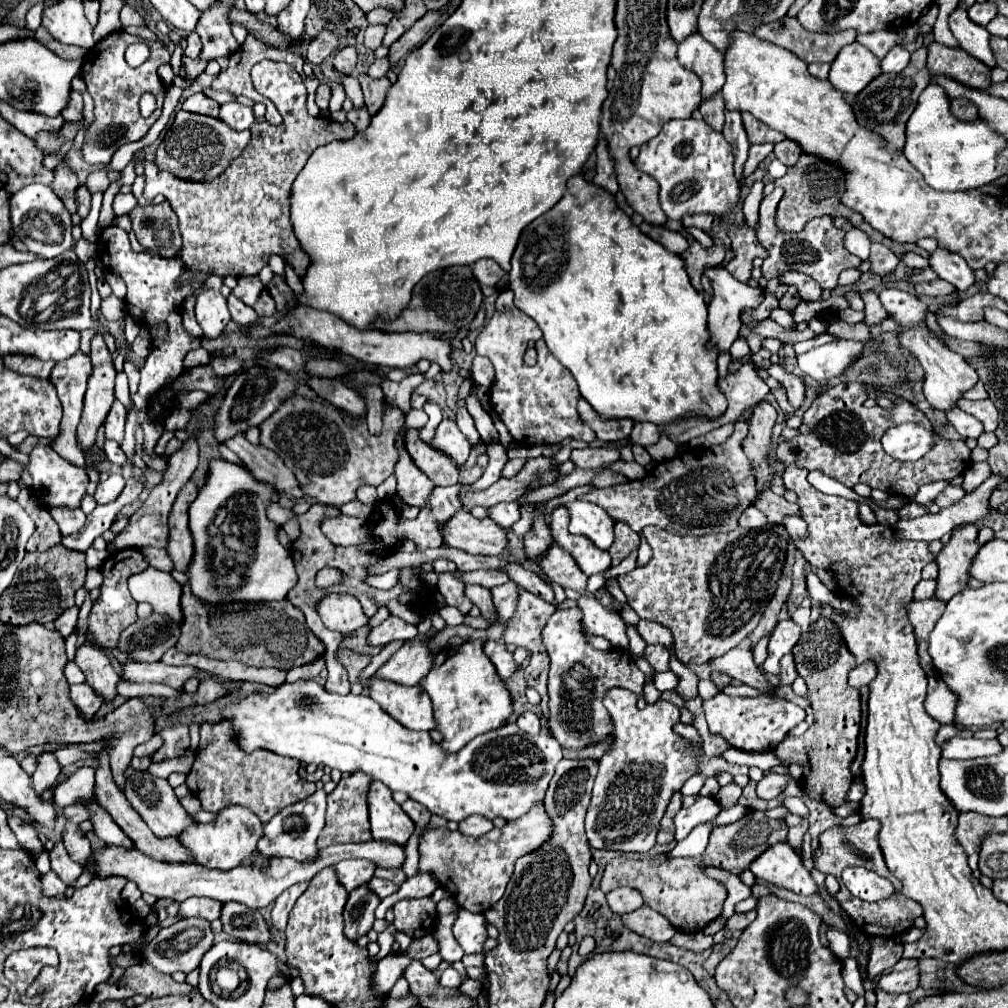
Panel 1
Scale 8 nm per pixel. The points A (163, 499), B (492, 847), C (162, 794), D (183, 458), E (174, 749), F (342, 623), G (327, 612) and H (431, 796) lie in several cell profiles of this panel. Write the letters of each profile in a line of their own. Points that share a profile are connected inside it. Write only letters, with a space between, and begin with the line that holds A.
A D
B
C
E
F G
H

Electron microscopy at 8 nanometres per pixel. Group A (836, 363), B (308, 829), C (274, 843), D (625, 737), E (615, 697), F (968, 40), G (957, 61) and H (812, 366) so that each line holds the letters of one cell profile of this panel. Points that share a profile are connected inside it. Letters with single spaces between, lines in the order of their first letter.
A H
B C
D E
F
G

